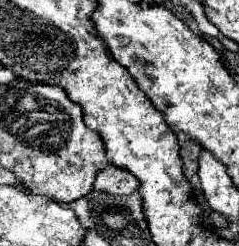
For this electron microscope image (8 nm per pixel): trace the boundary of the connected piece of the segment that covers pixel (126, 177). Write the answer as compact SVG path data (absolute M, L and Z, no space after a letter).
M115 165L105 167L105 171L97 173L97 179L95 179L97 191L107 191L113 195L127 195L137 187L139 187L139 181L127 169L121 169Z

